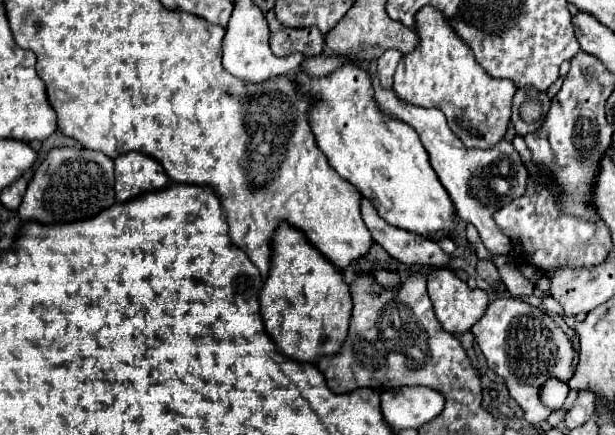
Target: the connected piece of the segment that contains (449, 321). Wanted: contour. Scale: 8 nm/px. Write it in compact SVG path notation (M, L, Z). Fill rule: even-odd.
M435 269L429 273L427 277L427 293L433 301L435 307L435 315L439 319L439 323L451 331L451 333L465 333L469 331L485 313L487 305L489 305L489 295L483 289L469 289L467 283L463 283L455 271L451 269Z

